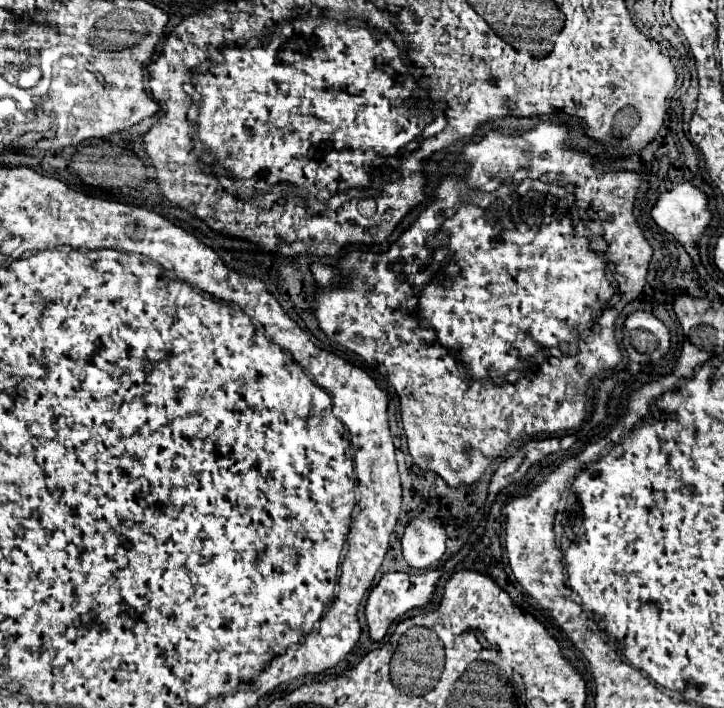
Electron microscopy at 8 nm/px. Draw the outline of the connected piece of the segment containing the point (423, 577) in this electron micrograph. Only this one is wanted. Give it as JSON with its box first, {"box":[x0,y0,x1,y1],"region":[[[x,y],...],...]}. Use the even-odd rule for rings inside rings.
{"box":[366,561,454,641],"region":[[[448,561],[442,569],[432,569],[426,573],[386,573],[380,583],[372,589],[368,601],[366,601],[366,621],[368,621],[368,633],[374,641],[384,639],[388,627],[402,617],[406,611],[412,609],[422,609],[432,601],[432,595],[436,591],[436,583],[442,575],[442,571],[452,571],[454,569],[454,561]]]}

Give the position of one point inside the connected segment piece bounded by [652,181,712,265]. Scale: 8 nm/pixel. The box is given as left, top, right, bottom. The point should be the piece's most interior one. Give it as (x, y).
(683, 211)

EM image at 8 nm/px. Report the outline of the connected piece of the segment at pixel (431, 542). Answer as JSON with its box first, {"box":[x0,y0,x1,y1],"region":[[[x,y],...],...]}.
{"box":[402,517,446,569],"region":[[[416,517],[402,535],[402,553],[412,569],[430,569],[440,565],[446,553],[444,529],[424,517]]]}

